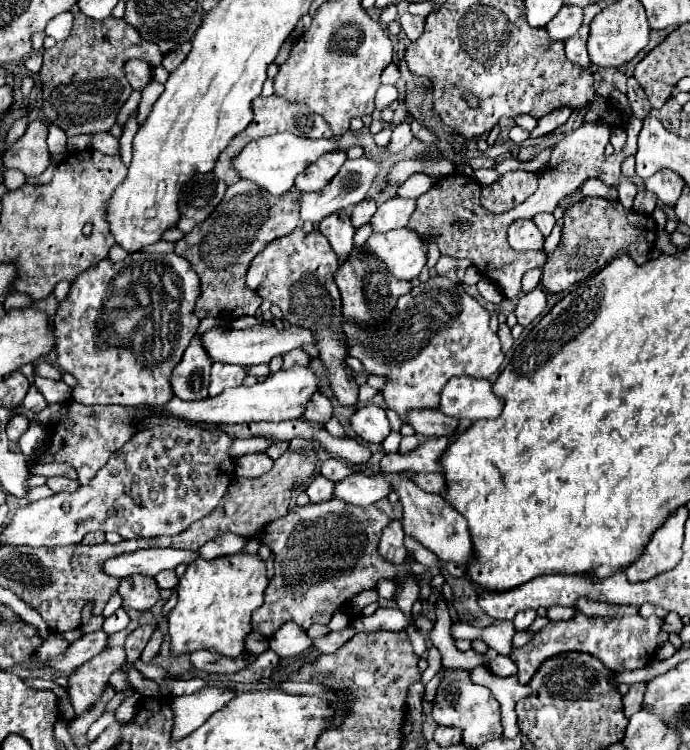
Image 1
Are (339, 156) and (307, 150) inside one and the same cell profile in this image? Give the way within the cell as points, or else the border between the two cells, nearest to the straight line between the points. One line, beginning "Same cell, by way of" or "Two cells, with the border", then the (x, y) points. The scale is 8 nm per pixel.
Two cells, with the border (294, 188), (297, 175), (305, 172), (305, 169), (321, 155), (339, 148)

